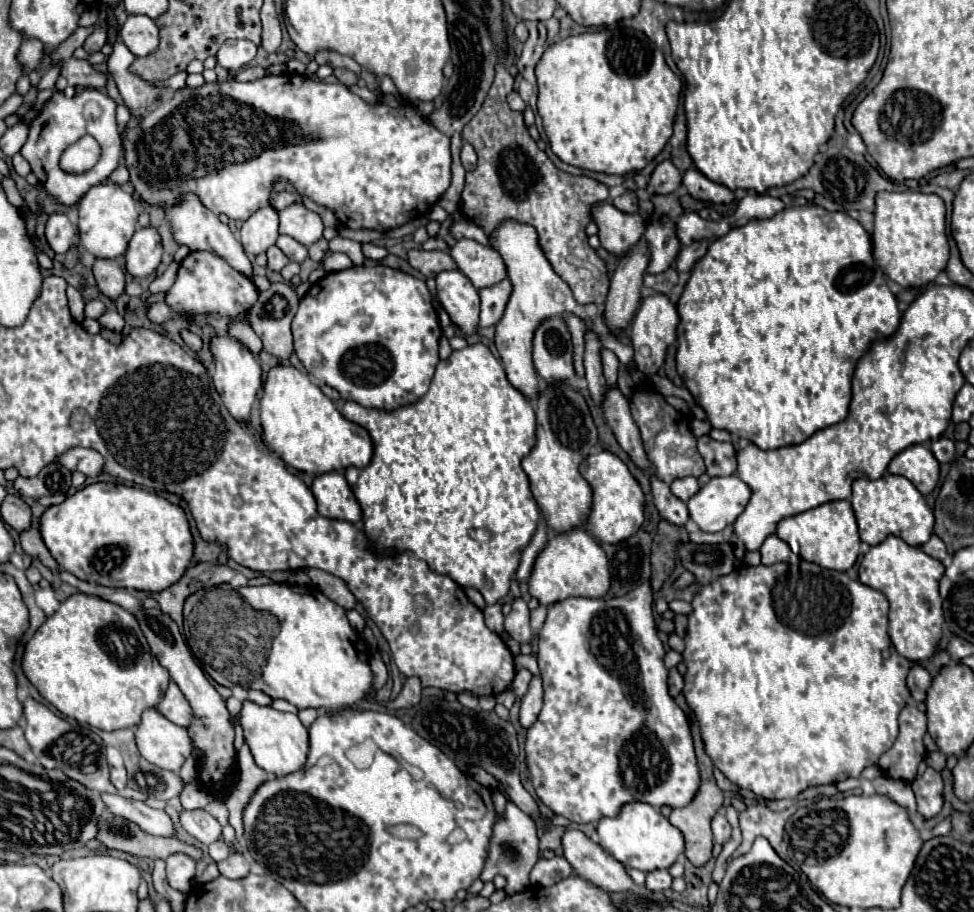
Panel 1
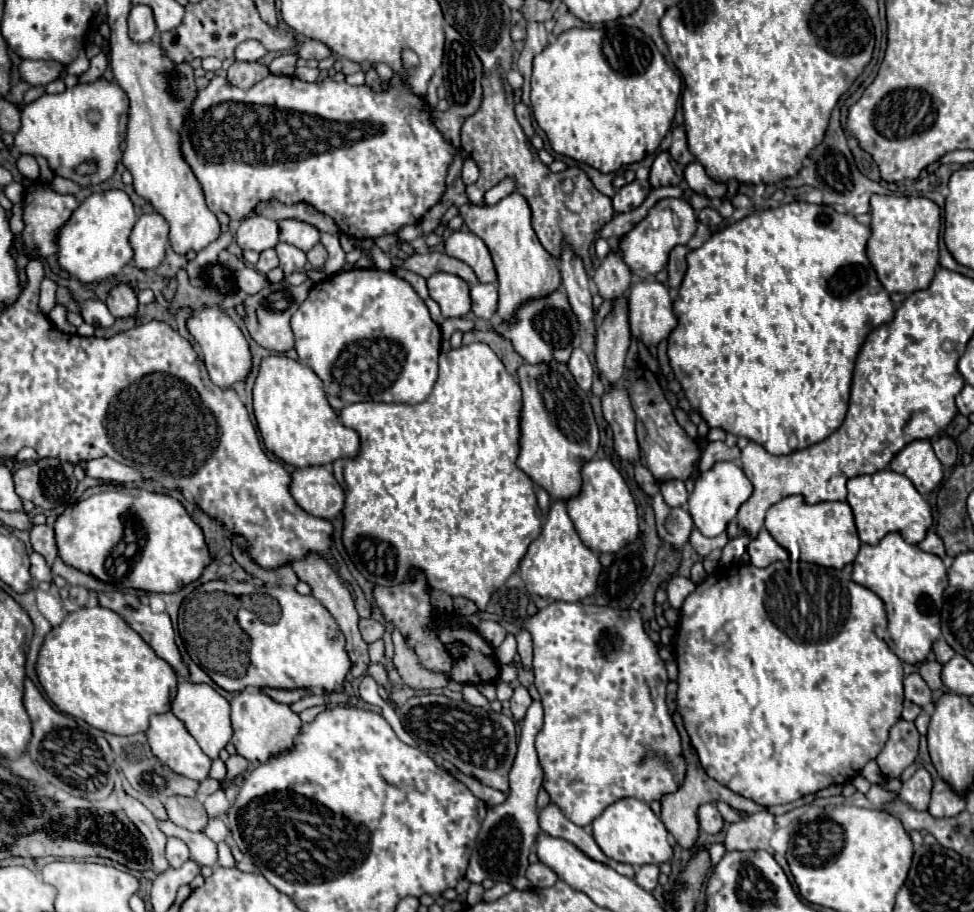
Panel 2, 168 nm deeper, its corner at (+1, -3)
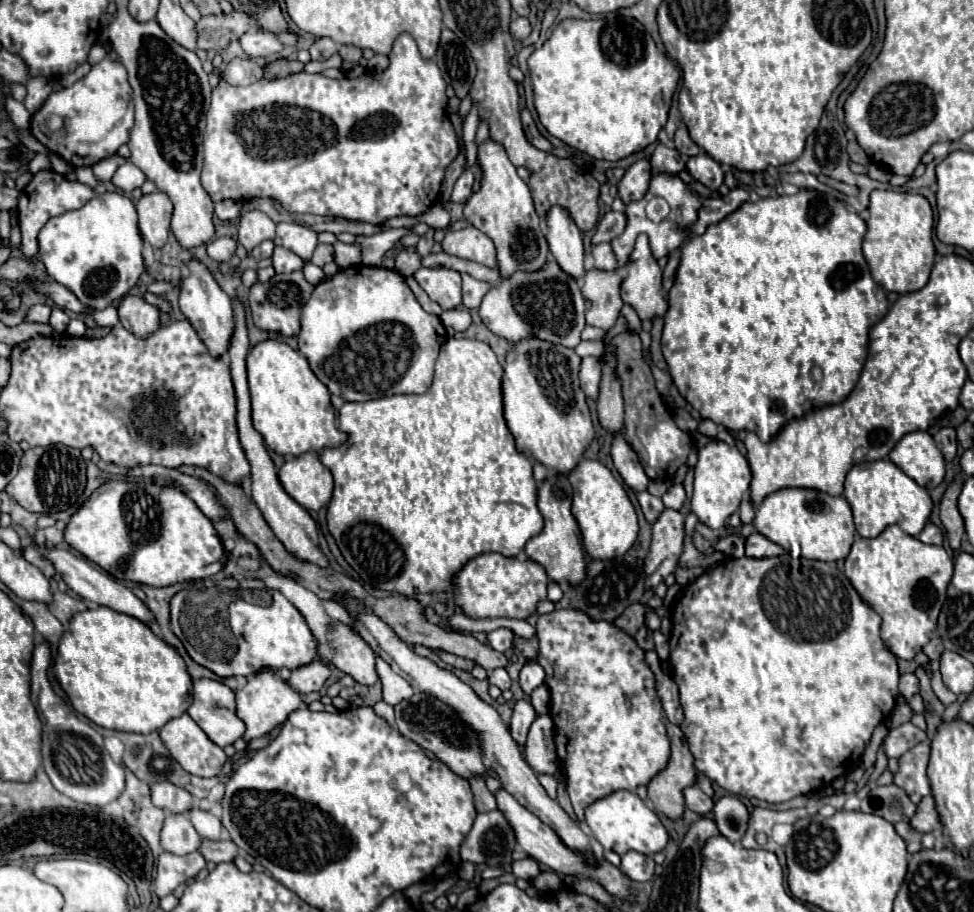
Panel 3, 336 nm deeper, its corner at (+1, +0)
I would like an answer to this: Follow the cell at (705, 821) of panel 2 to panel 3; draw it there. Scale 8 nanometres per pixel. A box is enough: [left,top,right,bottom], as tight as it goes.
[683,785,713,815]

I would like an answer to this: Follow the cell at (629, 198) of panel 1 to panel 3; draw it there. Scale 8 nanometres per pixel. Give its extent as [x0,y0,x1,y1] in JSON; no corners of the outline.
[617,159,651,203]

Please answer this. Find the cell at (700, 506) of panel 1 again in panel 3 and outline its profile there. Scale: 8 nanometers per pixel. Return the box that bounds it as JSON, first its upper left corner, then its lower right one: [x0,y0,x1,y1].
[691,441,751,529]

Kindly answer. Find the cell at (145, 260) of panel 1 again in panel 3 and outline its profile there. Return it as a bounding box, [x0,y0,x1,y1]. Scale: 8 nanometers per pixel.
[137,189,173,247]

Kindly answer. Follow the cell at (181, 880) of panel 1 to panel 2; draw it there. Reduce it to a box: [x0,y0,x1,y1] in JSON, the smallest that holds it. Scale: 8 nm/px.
[167,838,189,868]

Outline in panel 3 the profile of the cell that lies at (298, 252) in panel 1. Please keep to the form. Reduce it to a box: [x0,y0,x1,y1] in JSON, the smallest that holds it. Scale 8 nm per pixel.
[271,247,305,273]

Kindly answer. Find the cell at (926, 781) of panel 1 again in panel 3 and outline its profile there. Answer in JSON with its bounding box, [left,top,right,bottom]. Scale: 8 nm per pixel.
[893,743,931,805]

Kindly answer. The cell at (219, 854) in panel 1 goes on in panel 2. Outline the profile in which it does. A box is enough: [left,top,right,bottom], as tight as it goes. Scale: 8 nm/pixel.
[217,842,236,868]

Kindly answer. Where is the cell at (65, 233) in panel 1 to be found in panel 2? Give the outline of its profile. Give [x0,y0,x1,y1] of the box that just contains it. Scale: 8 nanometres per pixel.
[23,184,79,258]

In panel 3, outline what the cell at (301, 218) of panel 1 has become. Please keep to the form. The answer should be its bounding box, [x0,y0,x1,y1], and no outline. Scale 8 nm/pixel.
[273,223,317,261]

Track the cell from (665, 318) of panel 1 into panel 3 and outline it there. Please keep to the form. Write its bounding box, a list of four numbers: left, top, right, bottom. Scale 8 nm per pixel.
[621,235,667,319]

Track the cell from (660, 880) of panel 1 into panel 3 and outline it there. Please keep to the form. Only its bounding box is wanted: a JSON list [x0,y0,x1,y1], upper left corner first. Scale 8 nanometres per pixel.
[619,851,655,881]

